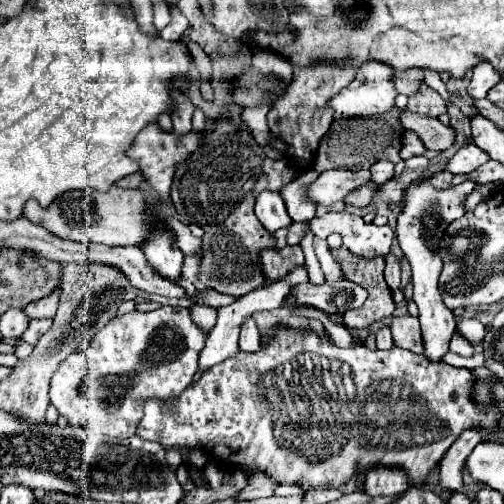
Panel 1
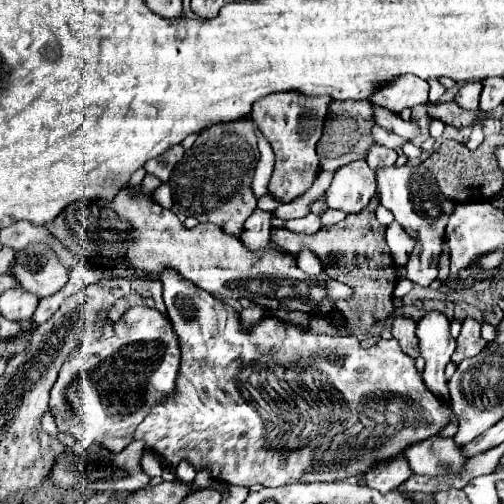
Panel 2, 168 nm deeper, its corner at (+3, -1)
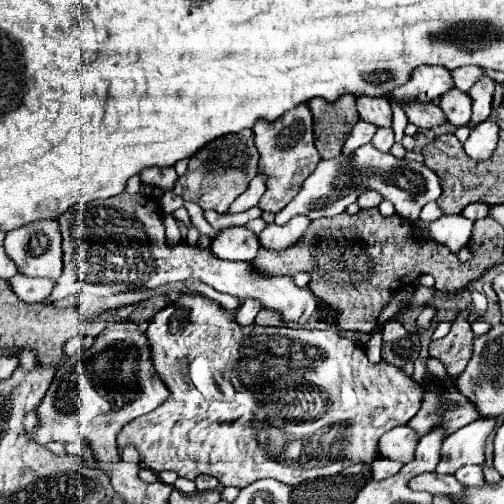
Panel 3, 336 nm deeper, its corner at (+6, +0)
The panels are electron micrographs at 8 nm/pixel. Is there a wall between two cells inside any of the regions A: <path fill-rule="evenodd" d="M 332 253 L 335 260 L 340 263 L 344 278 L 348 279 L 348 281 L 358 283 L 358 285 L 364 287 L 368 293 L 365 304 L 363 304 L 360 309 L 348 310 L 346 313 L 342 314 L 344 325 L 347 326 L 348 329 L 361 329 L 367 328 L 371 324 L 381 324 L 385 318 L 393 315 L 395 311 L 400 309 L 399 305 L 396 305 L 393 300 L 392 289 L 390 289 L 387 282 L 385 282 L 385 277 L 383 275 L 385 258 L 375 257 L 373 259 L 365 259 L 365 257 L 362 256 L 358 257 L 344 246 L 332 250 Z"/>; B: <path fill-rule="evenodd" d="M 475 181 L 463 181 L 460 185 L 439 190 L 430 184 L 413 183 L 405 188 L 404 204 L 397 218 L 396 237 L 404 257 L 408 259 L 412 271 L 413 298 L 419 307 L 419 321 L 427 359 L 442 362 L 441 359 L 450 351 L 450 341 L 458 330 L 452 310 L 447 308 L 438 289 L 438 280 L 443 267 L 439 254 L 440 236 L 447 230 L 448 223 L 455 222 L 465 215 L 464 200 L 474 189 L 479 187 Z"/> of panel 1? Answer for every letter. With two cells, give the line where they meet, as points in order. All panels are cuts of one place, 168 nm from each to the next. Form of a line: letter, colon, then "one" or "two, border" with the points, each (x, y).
A: one
B: one

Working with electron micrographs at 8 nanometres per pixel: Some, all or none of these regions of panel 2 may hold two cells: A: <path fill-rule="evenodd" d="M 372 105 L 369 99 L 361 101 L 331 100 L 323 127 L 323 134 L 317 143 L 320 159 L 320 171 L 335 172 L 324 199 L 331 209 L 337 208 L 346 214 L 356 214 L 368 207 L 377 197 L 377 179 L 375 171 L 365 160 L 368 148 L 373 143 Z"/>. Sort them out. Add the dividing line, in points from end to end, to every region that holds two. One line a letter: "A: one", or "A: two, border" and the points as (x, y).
A: two, border (364, 159), (362, 157), (353, 159), (334, 171)

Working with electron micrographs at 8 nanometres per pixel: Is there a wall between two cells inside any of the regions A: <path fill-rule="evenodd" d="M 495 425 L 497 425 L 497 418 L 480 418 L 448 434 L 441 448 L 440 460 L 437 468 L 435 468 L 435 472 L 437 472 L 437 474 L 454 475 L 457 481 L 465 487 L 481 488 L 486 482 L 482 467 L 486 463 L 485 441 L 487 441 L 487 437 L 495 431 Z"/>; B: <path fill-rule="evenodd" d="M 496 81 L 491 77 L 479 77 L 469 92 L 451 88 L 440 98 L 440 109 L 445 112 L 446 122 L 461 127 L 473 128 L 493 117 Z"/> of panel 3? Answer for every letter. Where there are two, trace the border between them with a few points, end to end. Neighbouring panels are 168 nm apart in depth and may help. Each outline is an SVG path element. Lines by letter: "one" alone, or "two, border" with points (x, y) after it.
A: two, border (482, 465), (465, 464), (454, 474)
B: two, border (468, 93), (472, 102), (468, 124)

